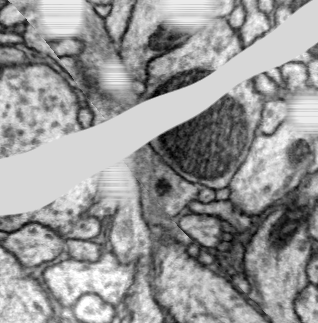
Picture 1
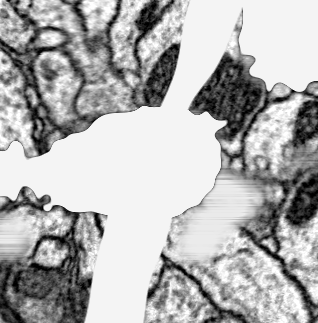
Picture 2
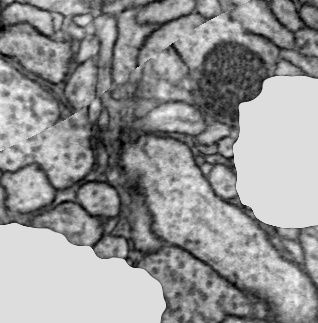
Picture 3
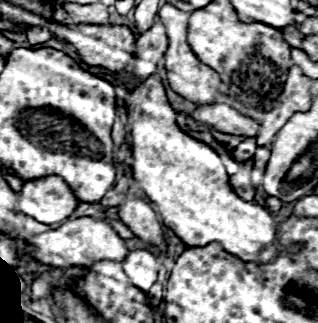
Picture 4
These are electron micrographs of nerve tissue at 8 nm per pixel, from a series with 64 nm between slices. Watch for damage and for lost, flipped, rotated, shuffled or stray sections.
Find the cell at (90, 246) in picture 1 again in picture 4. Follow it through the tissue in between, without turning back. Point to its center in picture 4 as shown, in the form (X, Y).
(140, 218)

